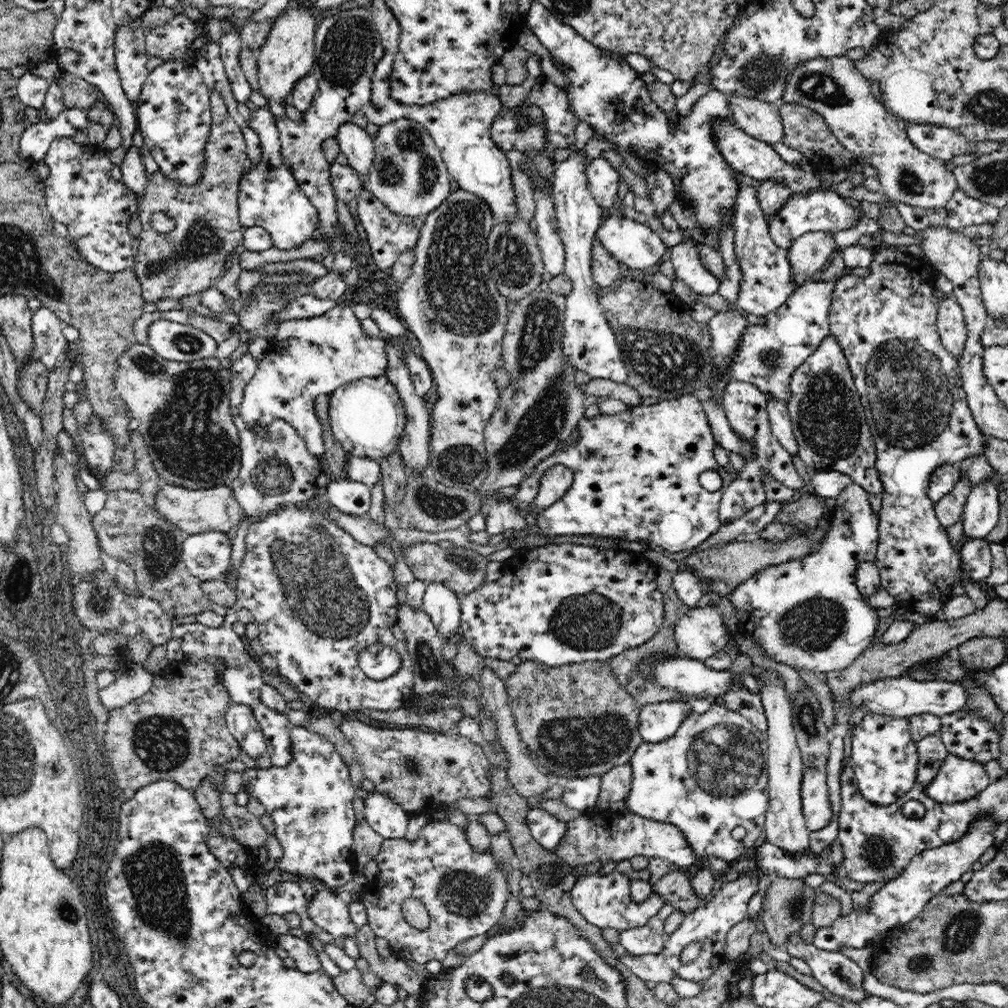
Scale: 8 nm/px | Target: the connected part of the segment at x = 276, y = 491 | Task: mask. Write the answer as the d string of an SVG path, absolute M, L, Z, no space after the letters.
M247 351L239 361L231 363L230 372L232 373L232 390L230 390L230 404L228 410L232 415L233 422L237 427L241 449L241 468L238 472L238 478L233 480L229 488L233 490L233 496L241 505L244 511L244 518L240 518L240 524L236 528L236 537L232 539L231 554L231 574L226 577L226 583L232 587L236 586L236 578L242 566L242 560L247 553L245 547L245 538L247 528L250 526L250 519L257 517L264 511L272 511L280 505L286 506L291 504L296 506L321 494L328 485L328 476L324 472L323 462L315 458L308 451L306 441L304 441L298 432L290 423L275 423L271 427L271 435L266 437L258 437L261 432L250 431L248 426L244 425L239 415L240 403L243 399L248 382L252 380L252 376L258 368L258 361L252 357Z

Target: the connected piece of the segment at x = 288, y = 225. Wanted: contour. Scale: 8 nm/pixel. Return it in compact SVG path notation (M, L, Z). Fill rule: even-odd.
M257 107L250 114L248 127L260 137L262 156L256 166L249 166L238 186L239 221L246 227L260 226L271 235L273 246L280 250L290 250L308 242L314 236L319 214L310 199L302 194L294 175L283 163L281 142L275 116L267 107Z

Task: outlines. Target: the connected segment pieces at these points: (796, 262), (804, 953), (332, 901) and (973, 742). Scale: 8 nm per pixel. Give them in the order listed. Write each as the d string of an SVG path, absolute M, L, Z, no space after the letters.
M814 231L798 236L788 248L788 261L796 288L815 272L824 271L837 250L834 234Z
M796 932L790 934L786 944L788 954L802 958L820 985L836 996L859 1004L872 995L863 989L864 973L858 964L840 951L819 950L813 943L807 944Z
M319 890L307 902L306 920L336 938L355 938L358 926L352 922L350 902L344 895Z
M966 711L940 717L940 739L950 754L982 764L999 760L1001 735L994 723Z

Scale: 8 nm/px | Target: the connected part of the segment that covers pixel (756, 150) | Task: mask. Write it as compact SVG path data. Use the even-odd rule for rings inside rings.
M714 119L713 139L715 140L717 149L720 154L726 159L726 162L740 174L750 176L757 180L774 179L780 181L790 189L791 193L806 194L816 189L831 191L829 188L832 184L844 182L849 177L848 171L841 167L832 167L822 173L822 177L817 177L814 172L806 172L796 165L788 165L781 157L772 149L771 145L762 142L757 138L746 134L741 128L738 128L734 123L730 123L728 119Z

